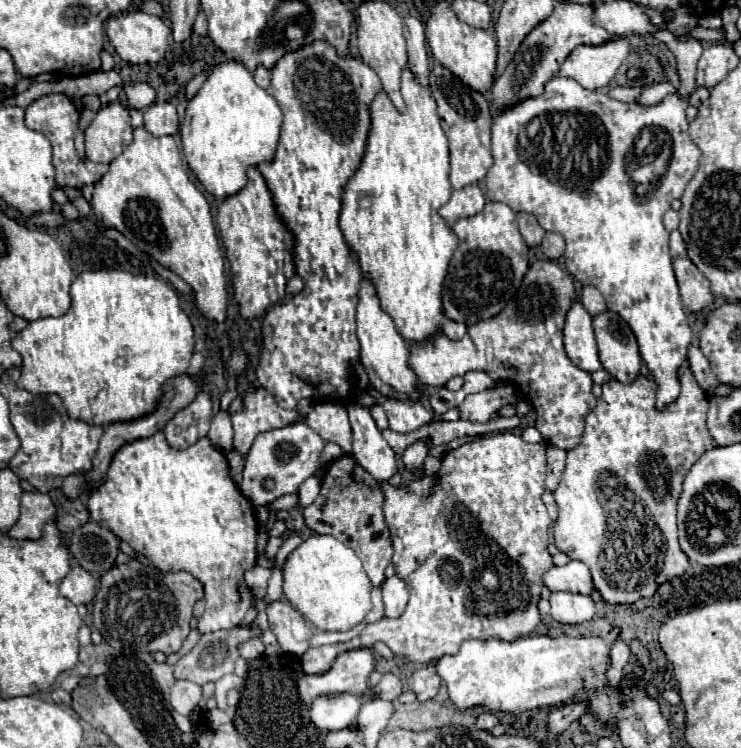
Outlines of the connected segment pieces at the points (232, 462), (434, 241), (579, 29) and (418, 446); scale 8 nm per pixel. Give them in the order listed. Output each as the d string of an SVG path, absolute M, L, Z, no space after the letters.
M232 451L228 453L228 467L230 467L230 475L234 479L236 485L240 485L240 475L242 475L242 469L244 469L244 459L240 453Z
M404 69L402 73L402 97L406 101L406 113L398 113L384 91L376 95L370 107L372 129L368 135L366 155L360 169L344 189L340 229L348 247L356 255L362 275L376 287L376 297L380 299L382 311L392 317L404 339L420 343L436 333L444 317L442 287L448 273L448 263L458 247L458 239L438 213L438 209L450 199L452 185L448 181L448 139L436 115L436 101L428 89L414 81L410 69Z
M572 1L558 3L554 13L540 23L536 29L530 31L530 35L522 41L520 49L516 51L512 65L506 67L506 71L494 81L492 87L492 113L508 111L508 107L514 107L516 103L522 103L528 97L536 97L544 93L544 83L548 79L554 79L564 59L570 55L570 51L578 45L602 45L610 39L608 31L594 25L592 21L594 7L592 5L578 5Z
M418 441L414 445L410 445L402 457L404 461L404 469L414 473L414 475L424 475L424 459L428 457L428 445L424 441Z

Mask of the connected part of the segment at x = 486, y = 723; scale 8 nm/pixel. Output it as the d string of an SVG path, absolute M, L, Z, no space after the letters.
M484 711L484 713L478 715L478 723L476 723L476 727L478 727L478 729L486 729L486 731L490 731L498 721L500 721L500 719L498 719L496 713L492 713L492 711Z

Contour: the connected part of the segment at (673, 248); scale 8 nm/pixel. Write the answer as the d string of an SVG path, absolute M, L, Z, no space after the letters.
M672 231L672 233L670 233L670 241L668 241L668 245L670 245L670 253L672 253L672 257L678 257L678 255L684 255L684 253L686 253L686 245L684 245L682 235L680 235L678 231Z

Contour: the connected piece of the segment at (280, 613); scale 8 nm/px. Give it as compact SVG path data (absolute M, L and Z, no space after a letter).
M288 601L270 603L266 613L268 613L270 631L276 635L282 651L302 657L308 649L310 637L314 635L314 629L304 619L304 615L292 605L288 605Z

